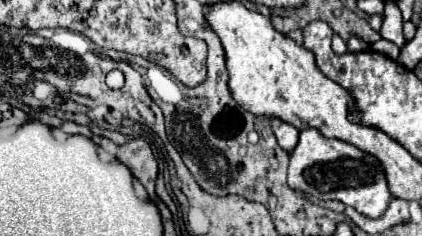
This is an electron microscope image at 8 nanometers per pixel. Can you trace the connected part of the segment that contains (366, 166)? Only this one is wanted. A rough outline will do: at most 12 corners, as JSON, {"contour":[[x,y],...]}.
{"contour":[[301,131],[287,183],[379,217],[381,163],[351,143]]}

